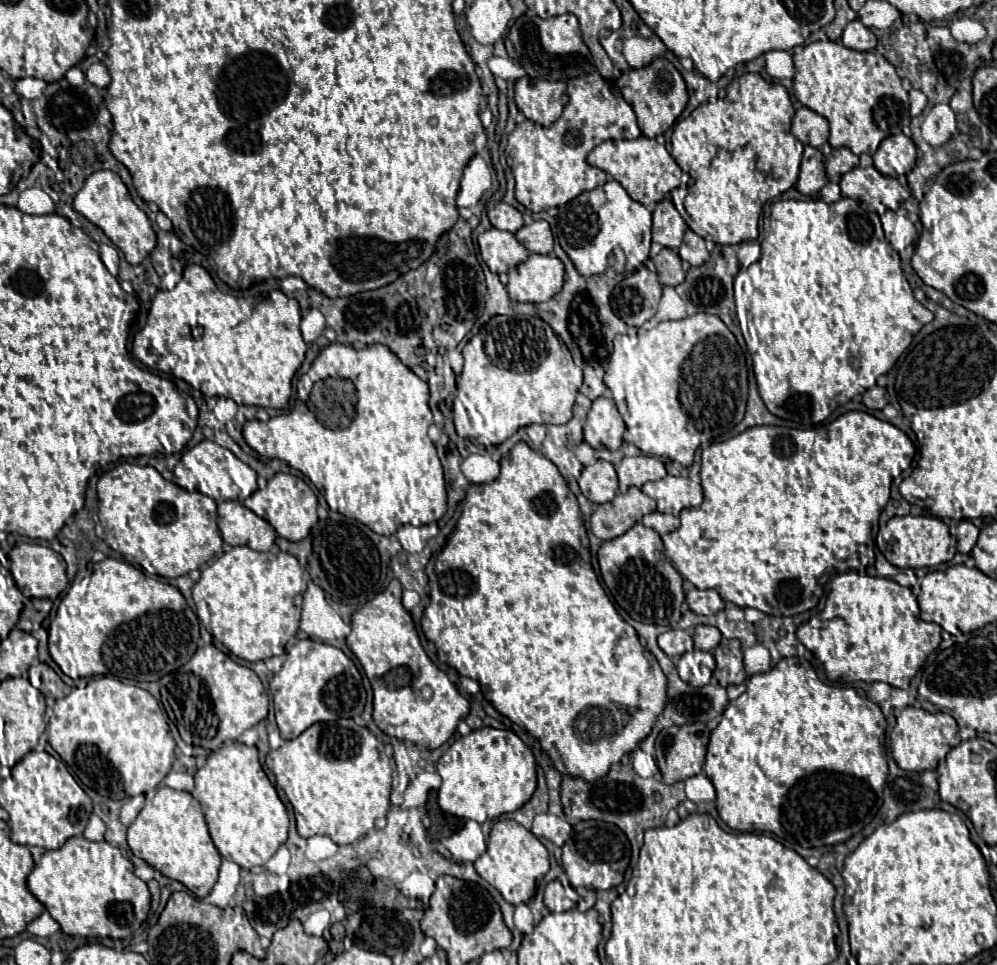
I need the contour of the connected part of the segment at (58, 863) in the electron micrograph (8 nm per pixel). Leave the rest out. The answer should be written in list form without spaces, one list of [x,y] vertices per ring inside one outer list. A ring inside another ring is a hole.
[[[71,837],[63,847],[45,851],[31,847],[37,861],[27,877],[29,891],[45,905],[49,915],[61,925],[67,935],[81,935],[89,939],[125,939],[147,919],[149,889],[133,873],[133,863],[107,841],[87,841],[85,837]]]

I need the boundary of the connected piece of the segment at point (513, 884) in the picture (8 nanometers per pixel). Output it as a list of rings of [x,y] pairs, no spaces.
[[[505,819],[493,825],[487,851],[475,861],[475,871],[487,883],[491,883],[507,903],[521,905],[531,901],[537,883],[549,871],[549,853],[545,845],[531,831],[527,831],[523,825],[515,823],[513,819]]]

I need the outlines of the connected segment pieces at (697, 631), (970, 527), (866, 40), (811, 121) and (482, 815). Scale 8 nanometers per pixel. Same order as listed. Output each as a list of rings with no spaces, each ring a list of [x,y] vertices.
[[[697,625],[691,633],[693,633],[695,647],[701,649],[701,651],[713,651],[719,645],[719,641],[721,641],[721,631],[717,627]]]
[[[961,521],[957,529],[957,551],[969,554],[975,547],[979,536],[979,529],[971,521]]]
[[[859,19],[851,21],[843,31],[843,45],[855,51],[873,51],[877,45],[877,39],[871,29],[867,29]]]
[[[801,107],[793,121],[791,121],[791,133],[803,143],[803,145],[813,145],[813,147],[821,147],[823,143],[827,143],[829,137],[829,123],[825,121],[825,117],[813,113],[807,107]]]
[[[481,727],[457,739],[437,761],[437,771],[443,779],[439,787],[439,807],[445,813],[477,823],[521,809],[537,787],[531,749],[513,731],[493,727]]]

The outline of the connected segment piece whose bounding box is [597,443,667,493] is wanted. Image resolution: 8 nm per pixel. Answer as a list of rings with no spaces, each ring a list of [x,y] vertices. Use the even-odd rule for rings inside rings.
[[[623,443],[618,450],[600,449],[597,451],[609,451],[611,455],[603,459],[612,463],[615,467],[619,491],[625,493],[631,485],[643,487],[647,481],[657,481],[663,479],[665,465],[654,456],[643,454],[633,444]]]

